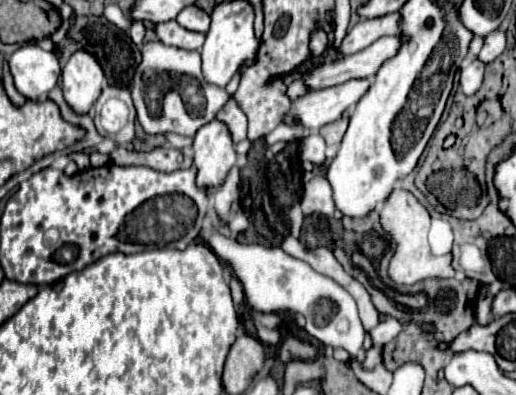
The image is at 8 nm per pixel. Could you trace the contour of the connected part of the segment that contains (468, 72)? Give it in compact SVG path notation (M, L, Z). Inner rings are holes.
M474 61L472 65L466 65L460 73L460 89L464 95L474 95L480 85L482 85L482 77L484 77L484 63L482 61Z

